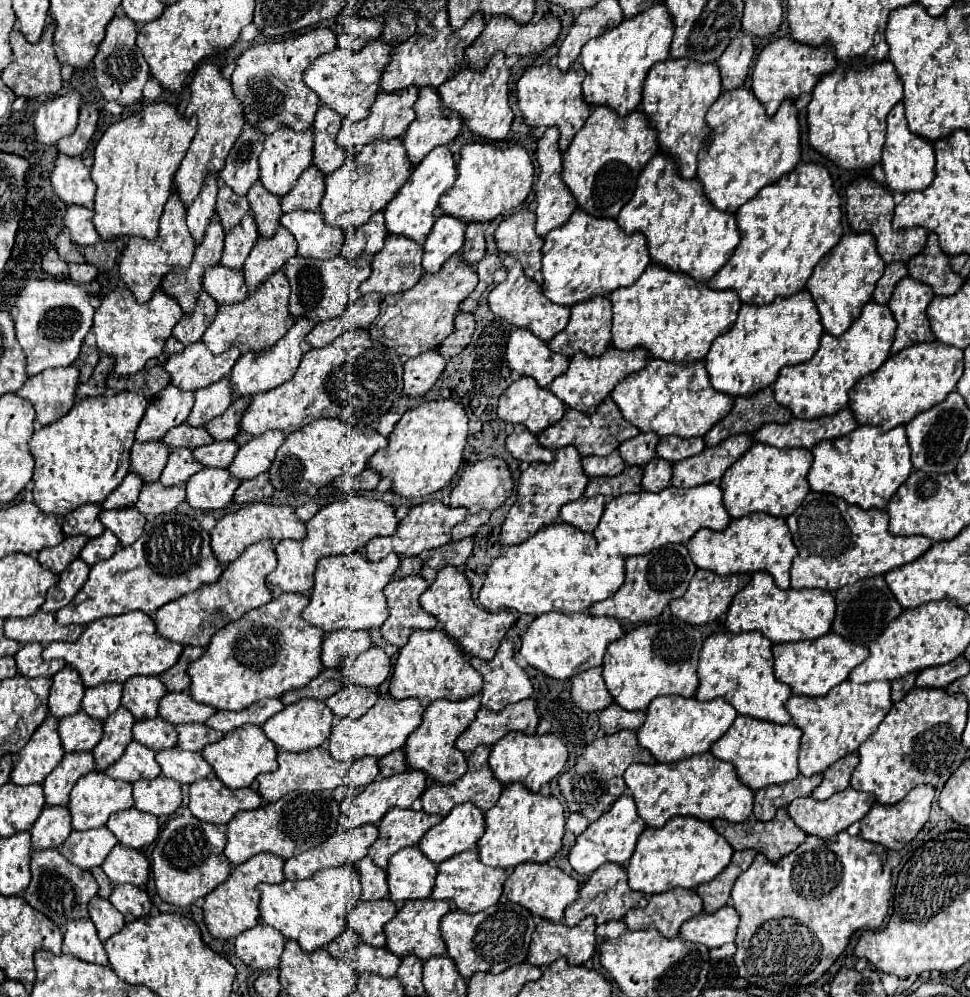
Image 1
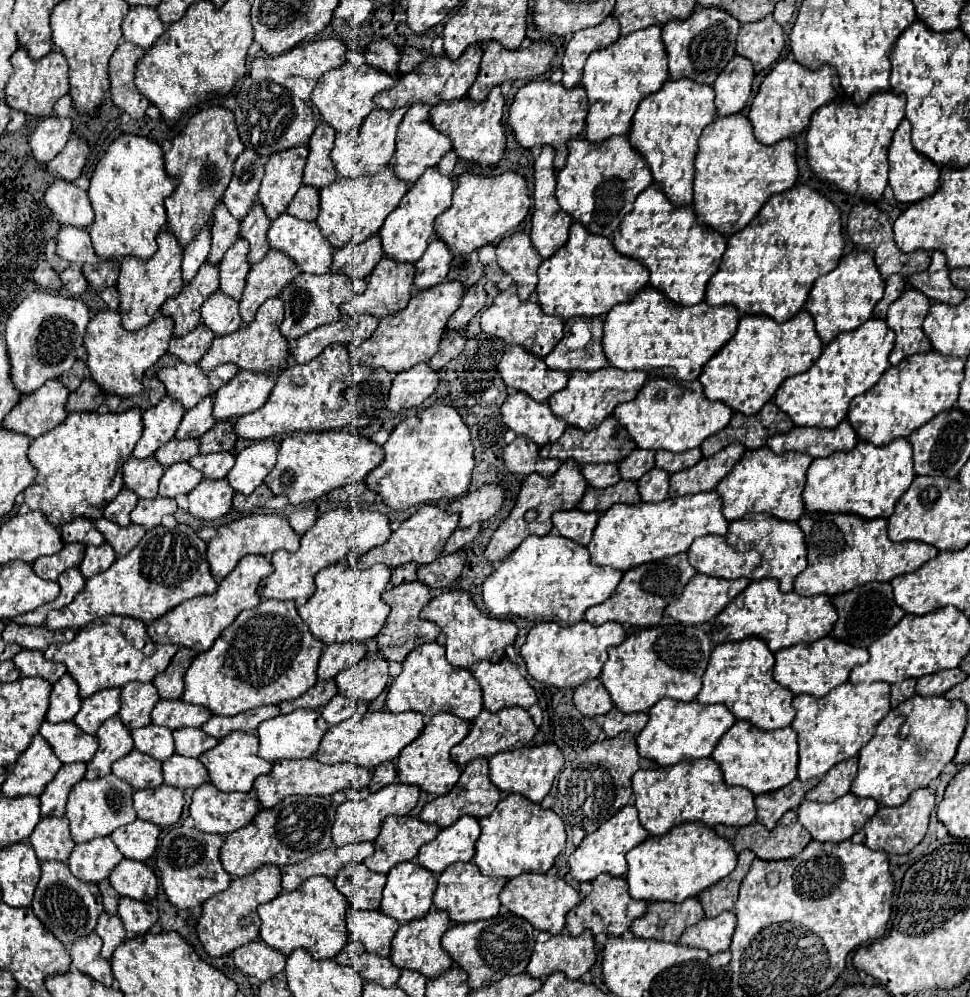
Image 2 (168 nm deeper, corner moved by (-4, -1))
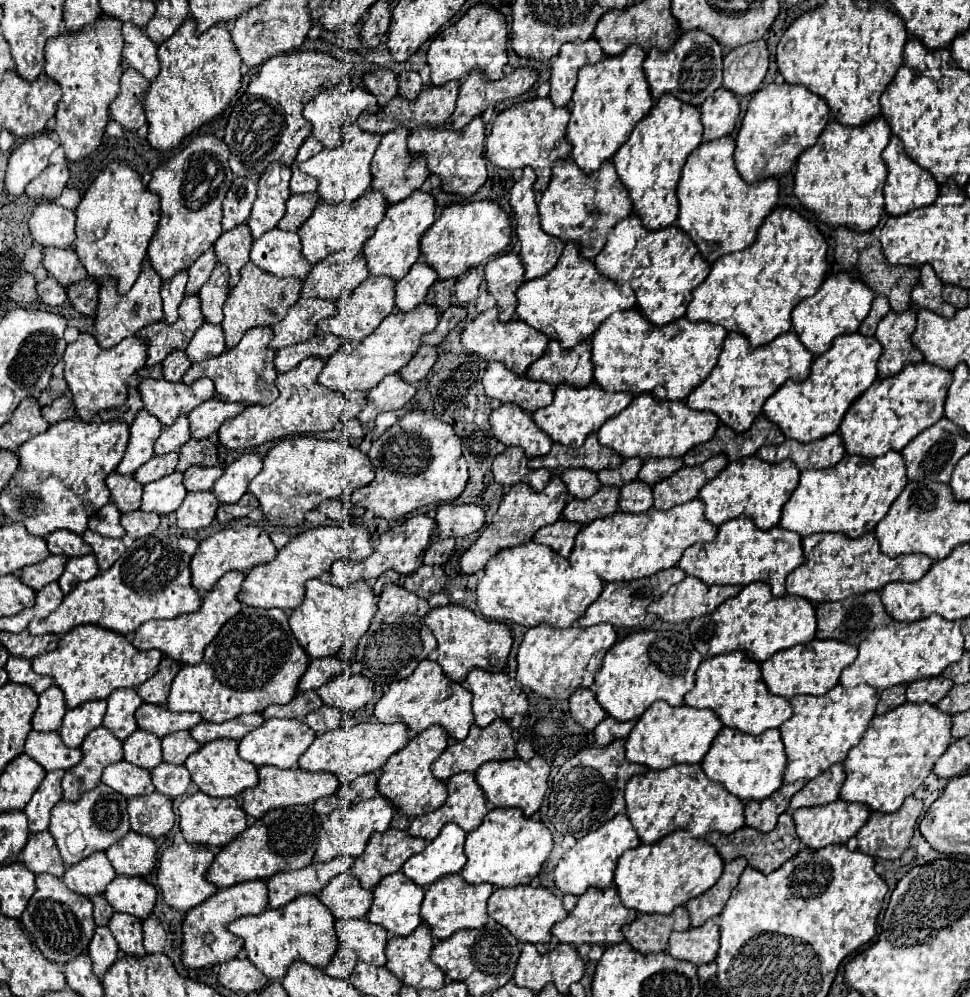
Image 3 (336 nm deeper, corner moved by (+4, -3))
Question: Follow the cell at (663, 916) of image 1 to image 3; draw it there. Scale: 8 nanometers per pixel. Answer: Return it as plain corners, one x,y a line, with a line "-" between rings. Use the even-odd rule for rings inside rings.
680,906
668,916
638,914
634,922
622,928
622,932
626,936
626,942
634,950
642,954
654,954
654,952
666,950
666,944
672,932
684,932
688,928
690,928
688,910

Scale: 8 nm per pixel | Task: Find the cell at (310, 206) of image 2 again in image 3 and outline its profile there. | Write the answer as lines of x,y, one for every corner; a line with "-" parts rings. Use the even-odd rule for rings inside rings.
292,194
286,202
286,214
278,222
278,228
286,232
296,232
302,226
302,222
306,222
308,216
314,212
316,204
318,204
316,194

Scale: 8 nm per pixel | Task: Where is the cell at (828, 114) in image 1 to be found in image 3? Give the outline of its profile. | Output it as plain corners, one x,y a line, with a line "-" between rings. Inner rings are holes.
882,118
856,128
830,120
828,128
820,134
820,140
808,148
796,164
794,194
802,206
834,228
846,226
854,232
874,230
884,212
882,188
888,170
882,160
882,150
890,142
890,136
888,124

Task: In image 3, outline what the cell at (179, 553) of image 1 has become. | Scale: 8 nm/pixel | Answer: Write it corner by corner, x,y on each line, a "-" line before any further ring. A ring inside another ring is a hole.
152,534
140,540
132,540
124,556
120,556
112,568
100,572
88,582
76,584
50,616
32,620
28,624
28,632
32,636
50,632
60,638
76,626
94,624
128,636
148,620
170,620
182,614
190,614
196,612
200,604
202,602
198,592
190,584
190,556
180,552
176,540
170,536

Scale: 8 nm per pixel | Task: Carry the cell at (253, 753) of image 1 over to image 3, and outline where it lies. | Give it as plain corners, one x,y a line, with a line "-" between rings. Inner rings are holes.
212,740
212,742
204,744
196,754
188,756
184,766
188,768
192,782
200,788
200,792
204,792
208,796
218,796
218,798
238,796
242,790
254,788
258,784
258,770
254,764
240,760
236,740
216,740
216,742

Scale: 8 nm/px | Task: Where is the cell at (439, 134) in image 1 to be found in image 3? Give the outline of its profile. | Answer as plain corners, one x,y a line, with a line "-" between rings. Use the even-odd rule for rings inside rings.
400,128
400,132
390,132
388,136
382,138
380,148
372,158
372,190
382,192
388,206
406,200
428,178
428,168
424,168
424,160
420,160
420,156
408,156
406,140
408,132
404,132
404,128

